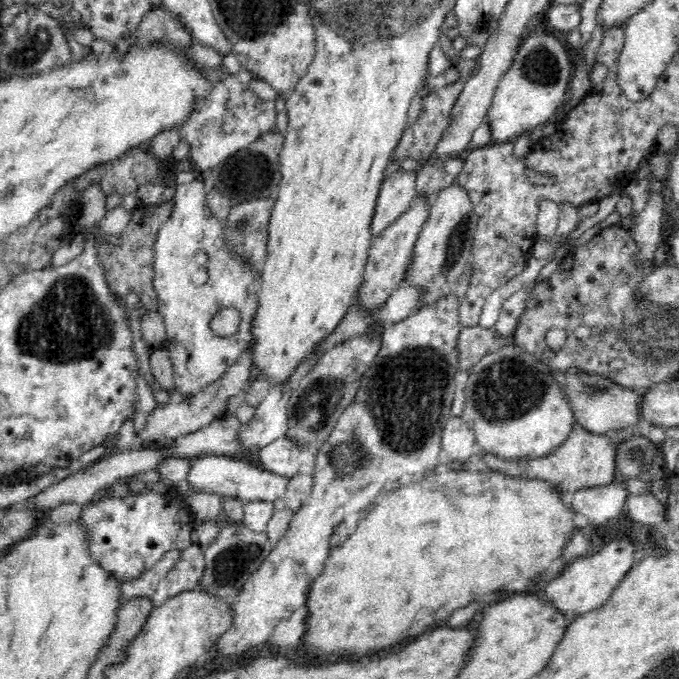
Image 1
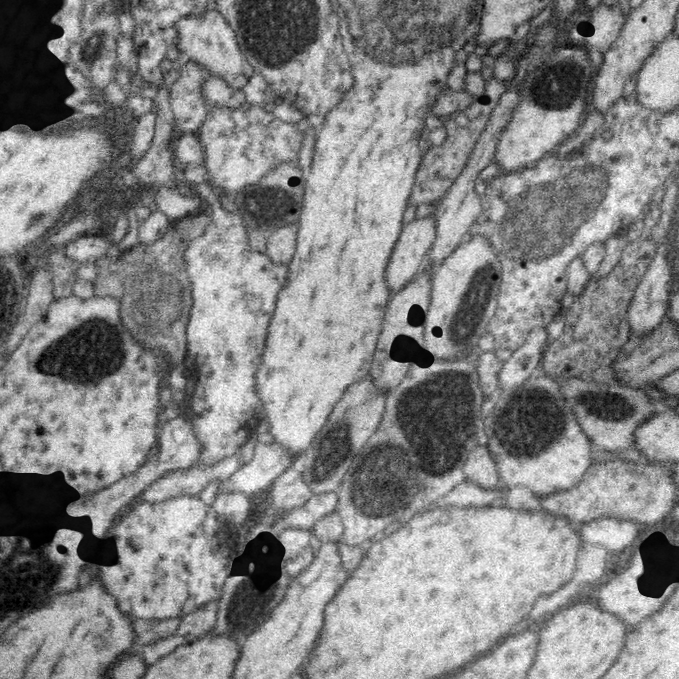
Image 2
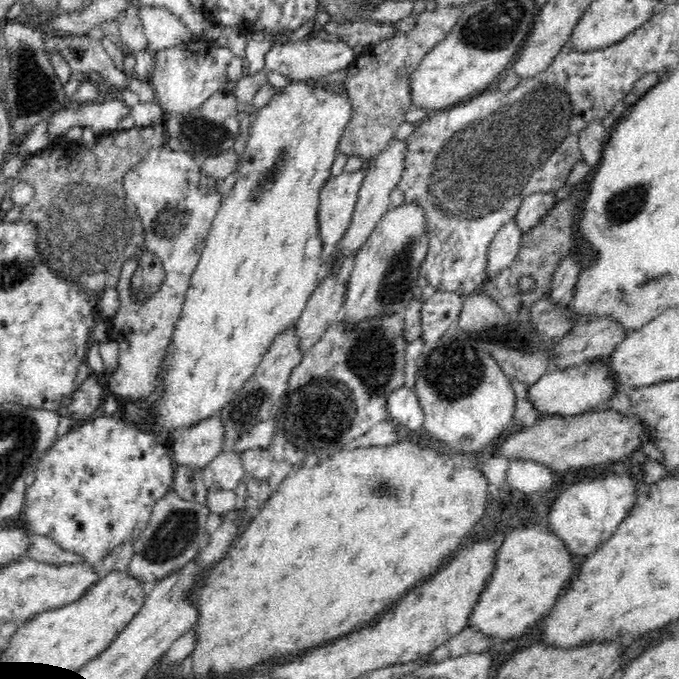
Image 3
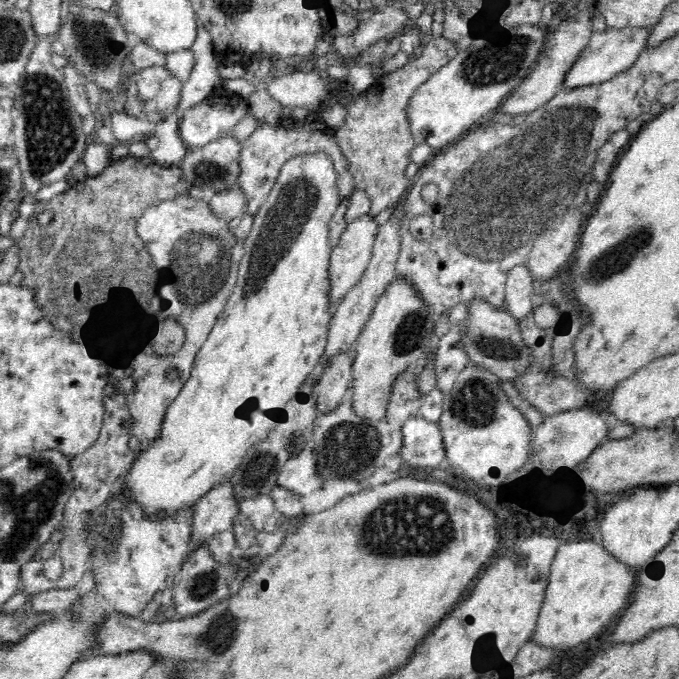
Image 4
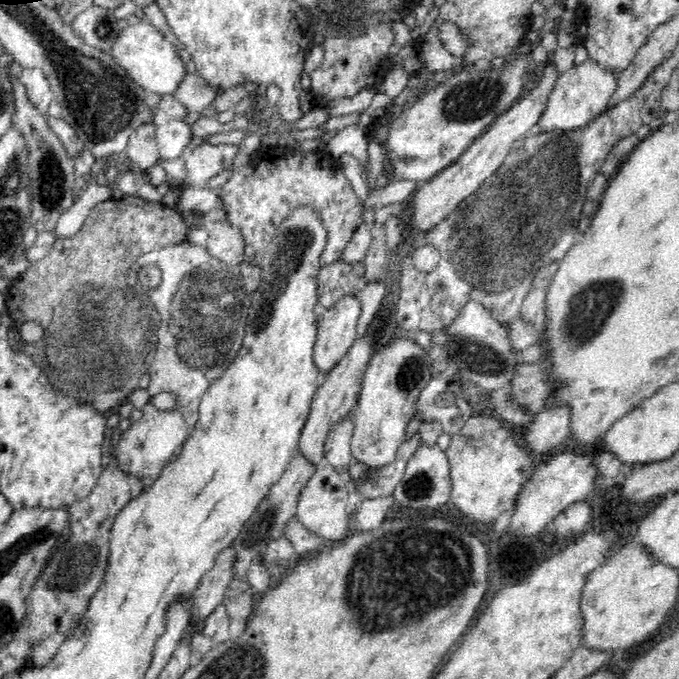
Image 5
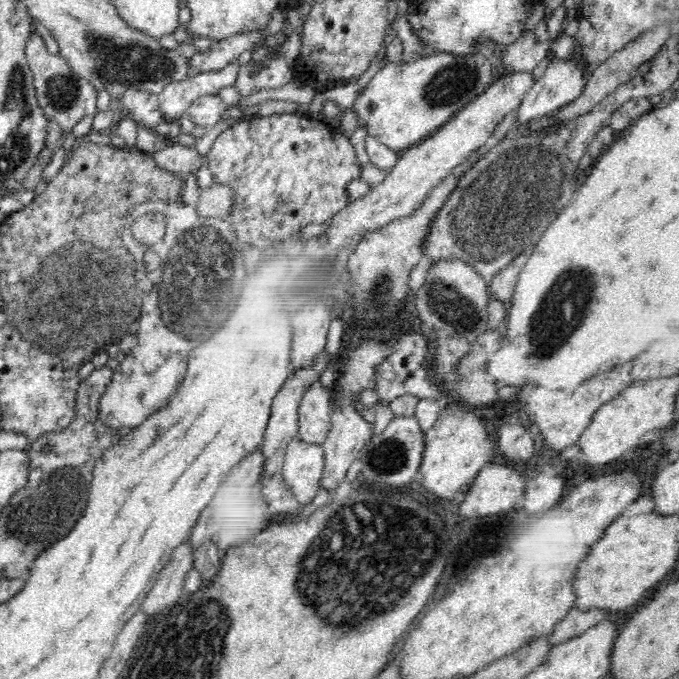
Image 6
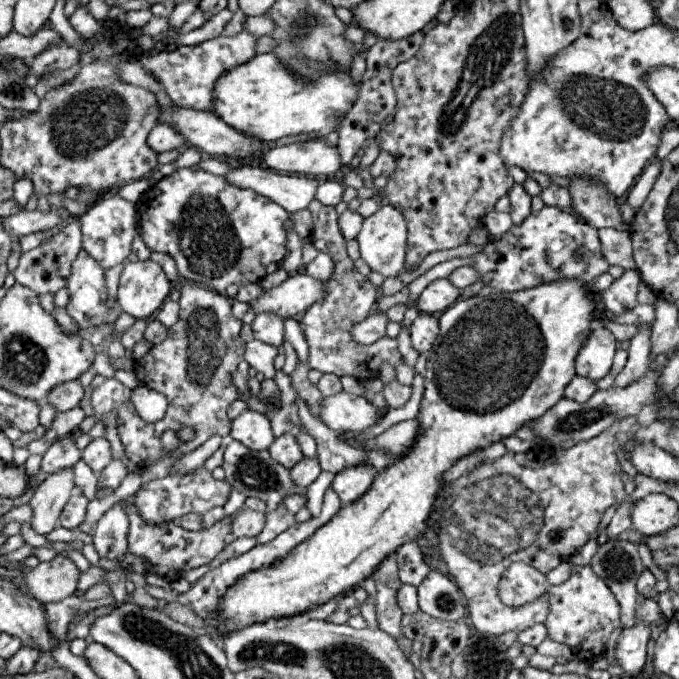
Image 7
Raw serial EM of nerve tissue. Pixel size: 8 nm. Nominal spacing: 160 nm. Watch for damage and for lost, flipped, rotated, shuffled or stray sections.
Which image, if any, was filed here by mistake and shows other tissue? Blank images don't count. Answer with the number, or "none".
7

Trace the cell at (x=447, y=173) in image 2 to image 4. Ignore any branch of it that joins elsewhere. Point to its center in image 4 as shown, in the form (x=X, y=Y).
(x=375, y=137)

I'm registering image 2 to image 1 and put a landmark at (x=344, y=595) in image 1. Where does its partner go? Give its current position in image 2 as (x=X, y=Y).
(x=378, y=623)

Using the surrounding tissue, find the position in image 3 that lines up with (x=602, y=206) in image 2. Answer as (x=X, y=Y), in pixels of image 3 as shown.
(x=548, y=151)

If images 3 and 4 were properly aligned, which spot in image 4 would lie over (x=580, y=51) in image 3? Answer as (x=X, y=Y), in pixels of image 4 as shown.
(x=598, y=78)

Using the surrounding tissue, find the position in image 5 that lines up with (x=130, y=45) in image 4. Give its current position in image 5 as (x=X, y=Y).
(x=127, y=92)

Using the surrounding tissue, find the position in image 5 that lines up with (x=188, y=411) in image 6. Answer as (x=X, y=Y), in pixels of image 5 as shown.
(x=203, y=455)

